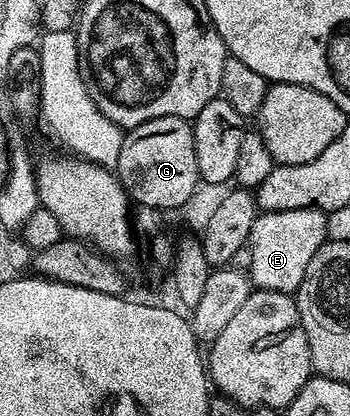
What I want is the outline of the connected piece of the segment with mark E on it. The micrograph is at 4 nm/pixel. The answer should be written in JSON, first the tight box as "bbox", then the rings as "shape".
{"bbox":[249,208,327,294],"shape":[[[297,208],[272,214],[260,213],[249,239],[249,277],[252,283],[261,290],[280,290],[283,294],[291,294],[298,290],[305,268],[309,268],[309,260],[313,260],[317,248],[321,248],[326,241],[327,215],[322,210]]]}

